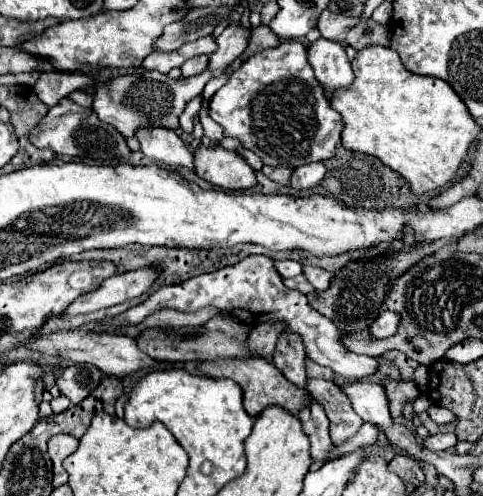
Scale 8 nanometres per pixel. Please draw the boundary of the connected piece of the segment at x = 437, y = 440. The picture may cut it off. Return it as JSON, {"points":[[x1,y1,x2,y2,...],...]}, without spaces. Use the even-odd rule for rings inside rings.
{"points":[[442,431,438,435,430,435,424,439,424,447,430,451,446,451,456,445,456,435,452,431]]}

